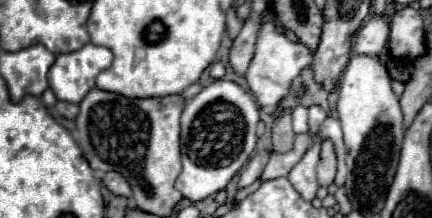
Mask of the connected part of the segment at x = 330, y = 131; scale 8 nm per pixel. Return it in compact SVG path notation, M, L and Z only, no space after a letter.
M327 117L317 133L322 141L331 139L333 145L335 145L335 155L337 155L337 187L343 187L347 169L345 169L345 145L343 145L343 139L341 139L341 125L339 125L337 119Z

